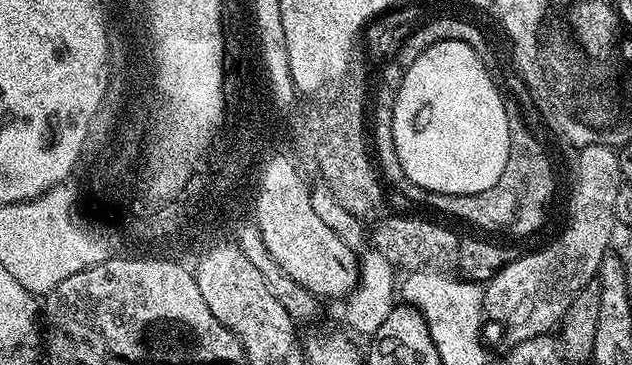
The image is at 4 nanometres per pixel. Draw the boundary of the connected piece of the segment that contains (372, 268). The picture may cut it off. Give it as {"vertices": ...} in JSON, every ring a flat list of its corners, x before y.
{"vertices":[[317,181,316,184,312,183,308,192,314,213,318,213,318,218,330,229,334,229,334,233,338,233,338,237,353,251,359,253,358,262,360,264,360,279,356,285,356,290,351,295,347,296,346,304,348,308,345,309,344,315,348,318,348,323,357,331,358,334,364,337,370,337,378,329,378,325,382,325,382,321,386,321,386,317,390,317,392,308,398,299,398,279,396,283,396,275,398,276,397,268,390,265,390,261,386,261,386,257,382,257,382,253,378,253,374,249,367,249,362,251,365,243,366,247,366,227,363,227,361,220,356,218,350,212,339,204,339,201,331,193,331,189,323,181]]}

